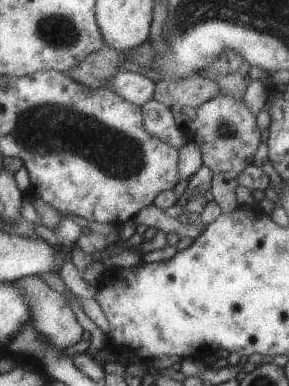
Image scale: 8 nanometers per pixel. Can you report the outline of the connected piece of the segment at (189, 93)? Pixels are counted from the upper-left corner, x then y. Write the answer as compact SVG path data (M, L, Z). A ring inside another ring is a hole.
M200 74L182 79L182 81L180 79L178 81L161 80L155 84L153 99L168 108L183 106L197 109L202 103L220 95L218 83Z

